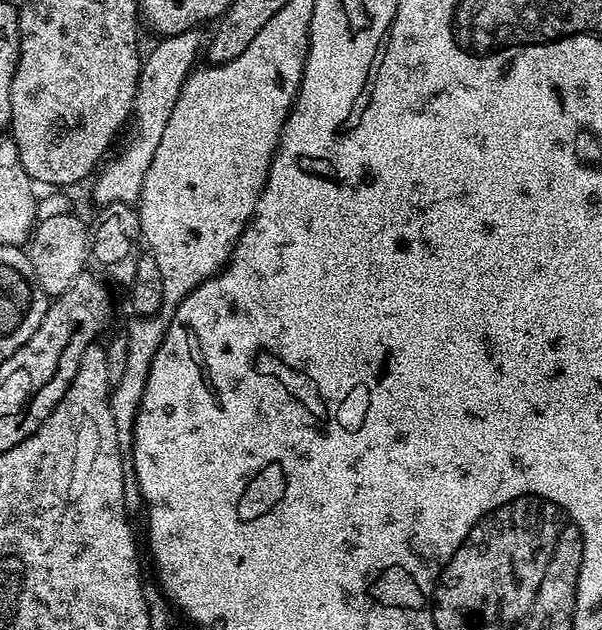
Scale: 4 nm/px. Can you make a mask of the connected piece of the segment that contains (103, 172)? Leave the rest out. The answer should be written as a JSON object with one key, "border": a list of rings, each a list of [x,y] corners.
{"border":[[[189,30],[179,32],[177,36],[165,36],[157,39],[157,44],[149,52],[147,49],[140,66],[140,77],[132,103],[128,137],[125,138],[120,153],[113,160],[105,159],[91,181],[92,196],[97,200],[97,205],[103,206],[114,202],[132,204],[139,201],[146,170],[150,170],[150,161],[154,159],[154,150],[158,150],[158,142],[162,142],[166,122],[170,122],[170,114],[174,114],[178,94],[186,82],[188,73],[193,71],[197,63],[196,55],[199,52],[201,55],[202,40],[200,44],[198,33],[199,31]]]}

